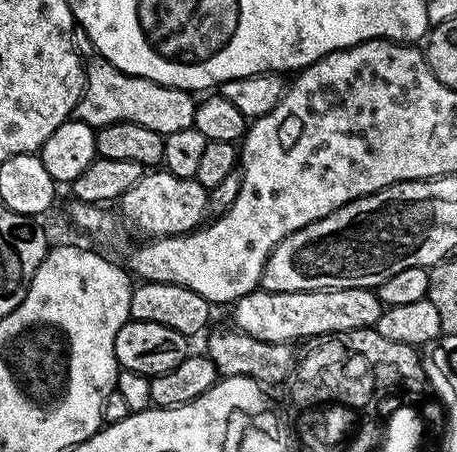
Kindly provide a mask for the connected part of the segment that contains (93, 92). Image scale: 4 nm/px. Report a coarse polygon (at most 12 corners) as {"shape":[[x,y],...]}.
{"shape":[[85,64],[74,119],[96,130],[137,122],[163,136],[194,125],[197,100],[125,74]]}

